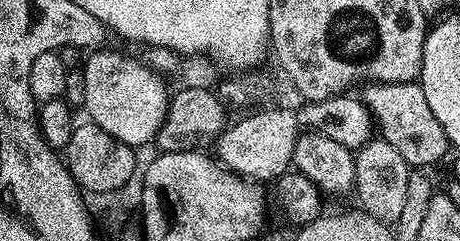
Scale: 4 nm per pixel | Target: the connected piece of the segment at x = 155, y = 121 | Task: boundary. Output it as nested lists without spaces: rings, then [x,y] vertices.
[[[99,50],[81,69],[85,76],[85,102],[82,109],[86,117],[96,122],[109,136],[117,136],[132,148],[154,143],[157,132],[165,120],[169,89],[162,77],[146,61],[118,54],[115,50]]]

